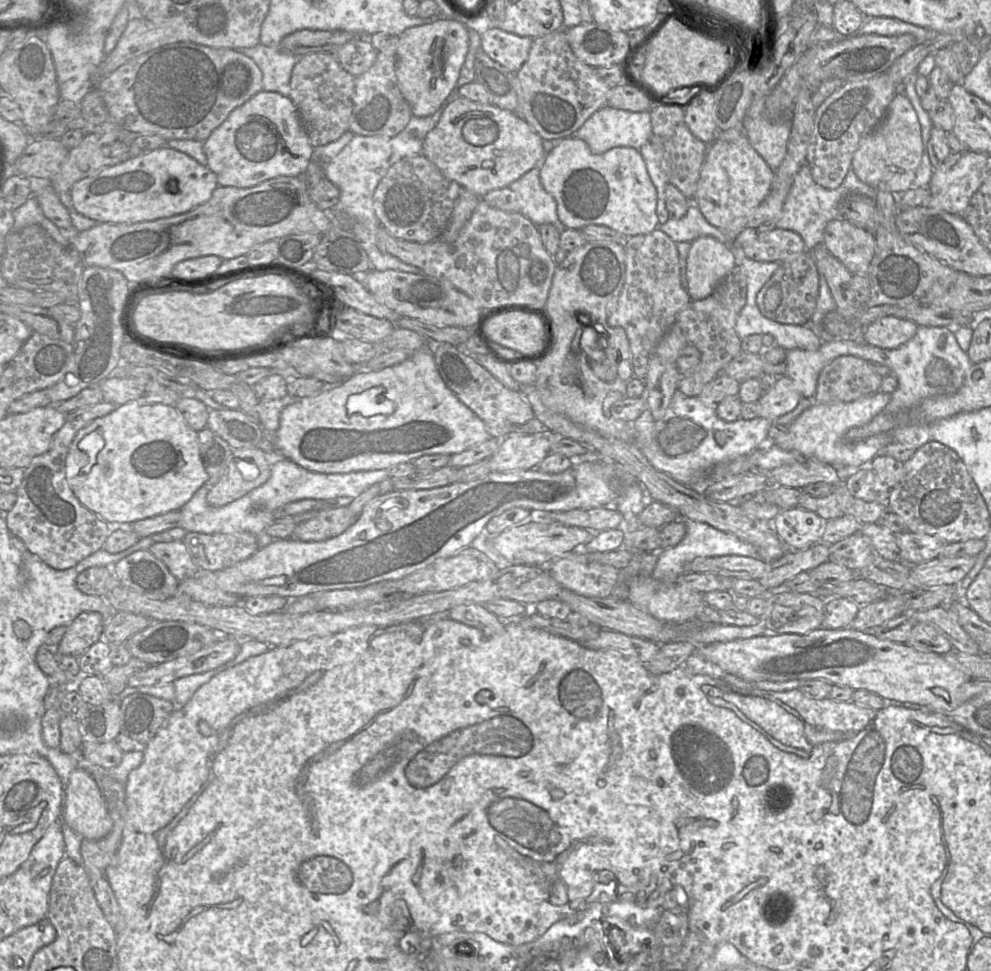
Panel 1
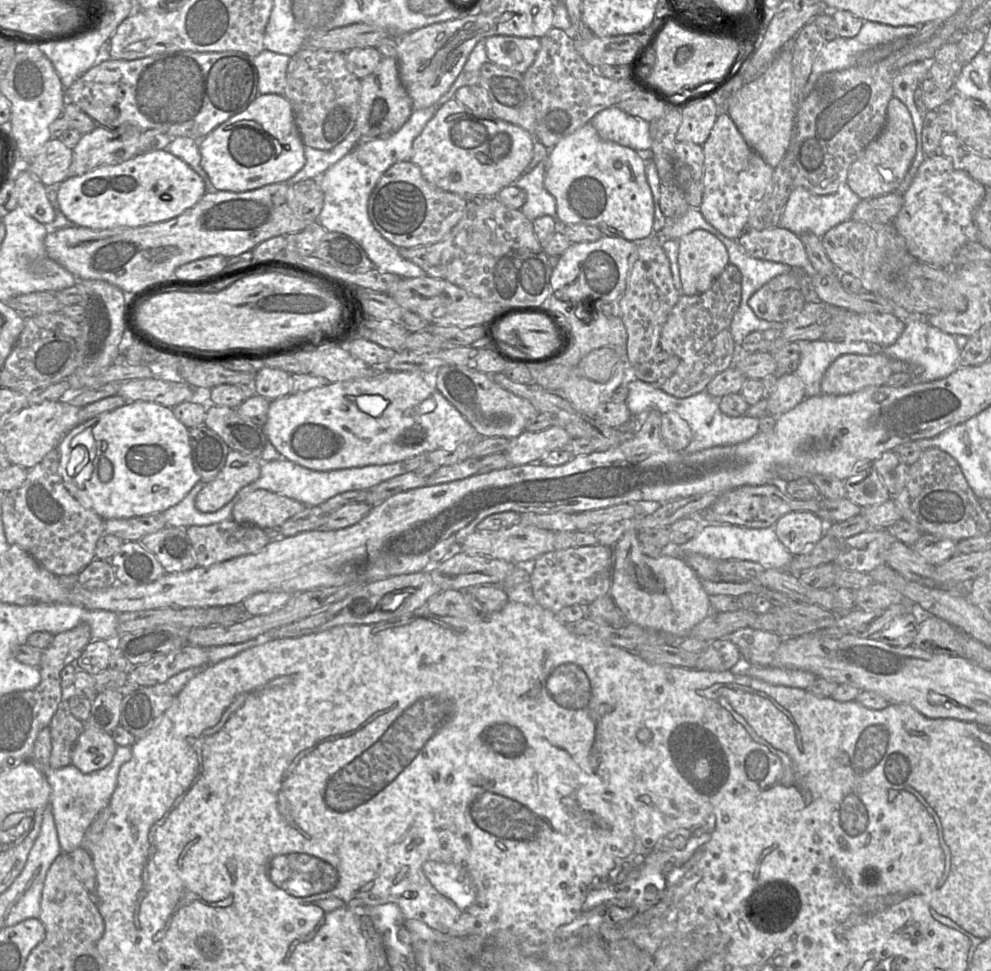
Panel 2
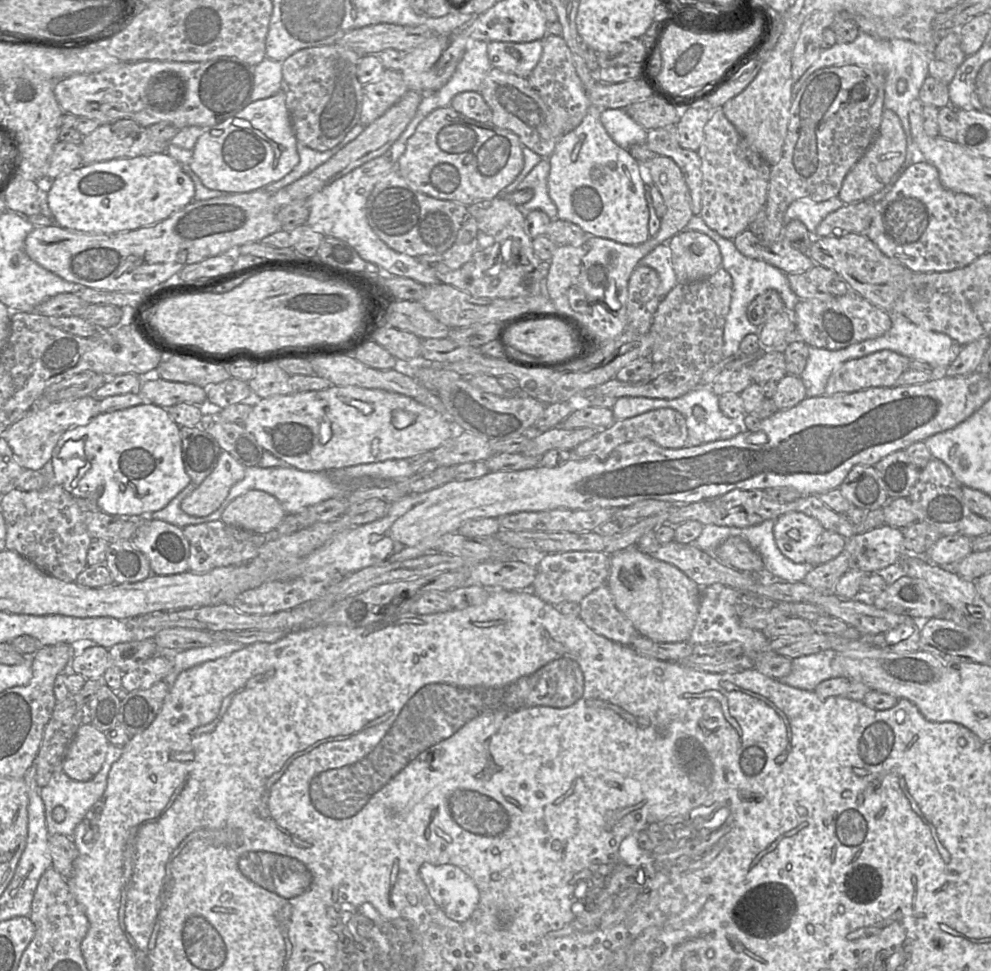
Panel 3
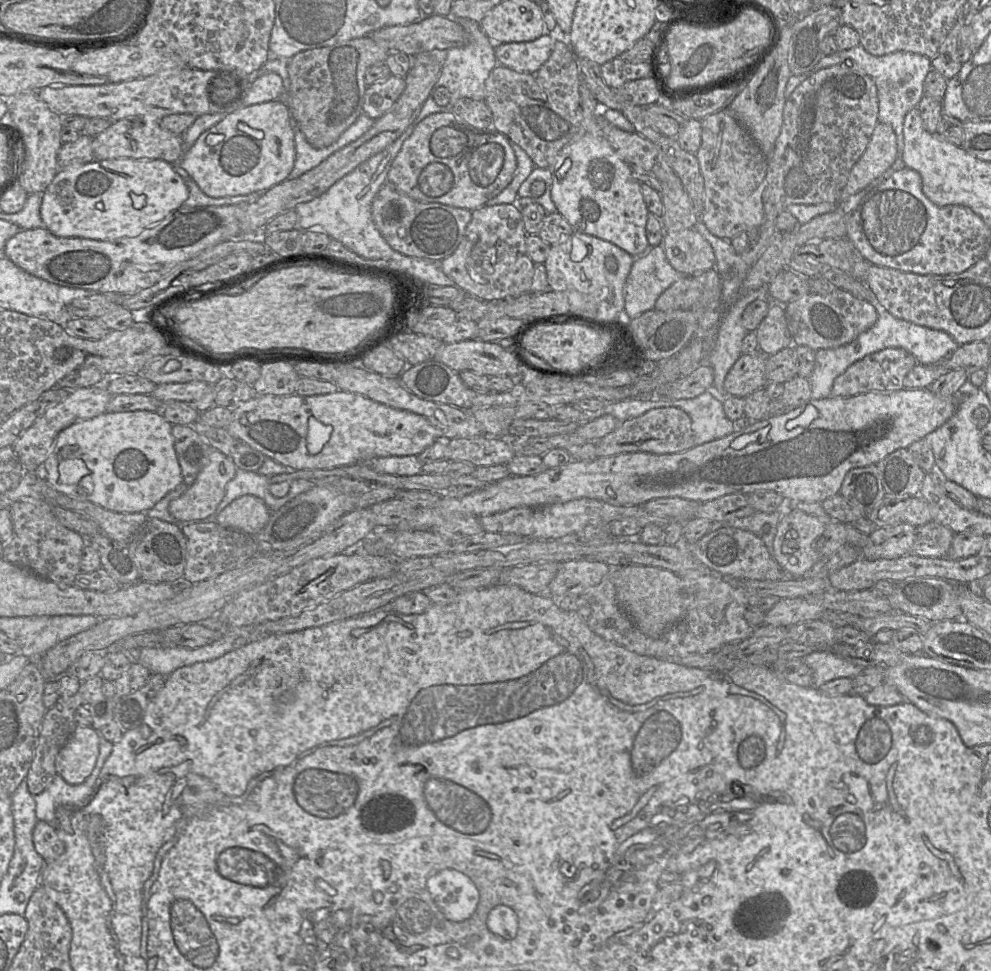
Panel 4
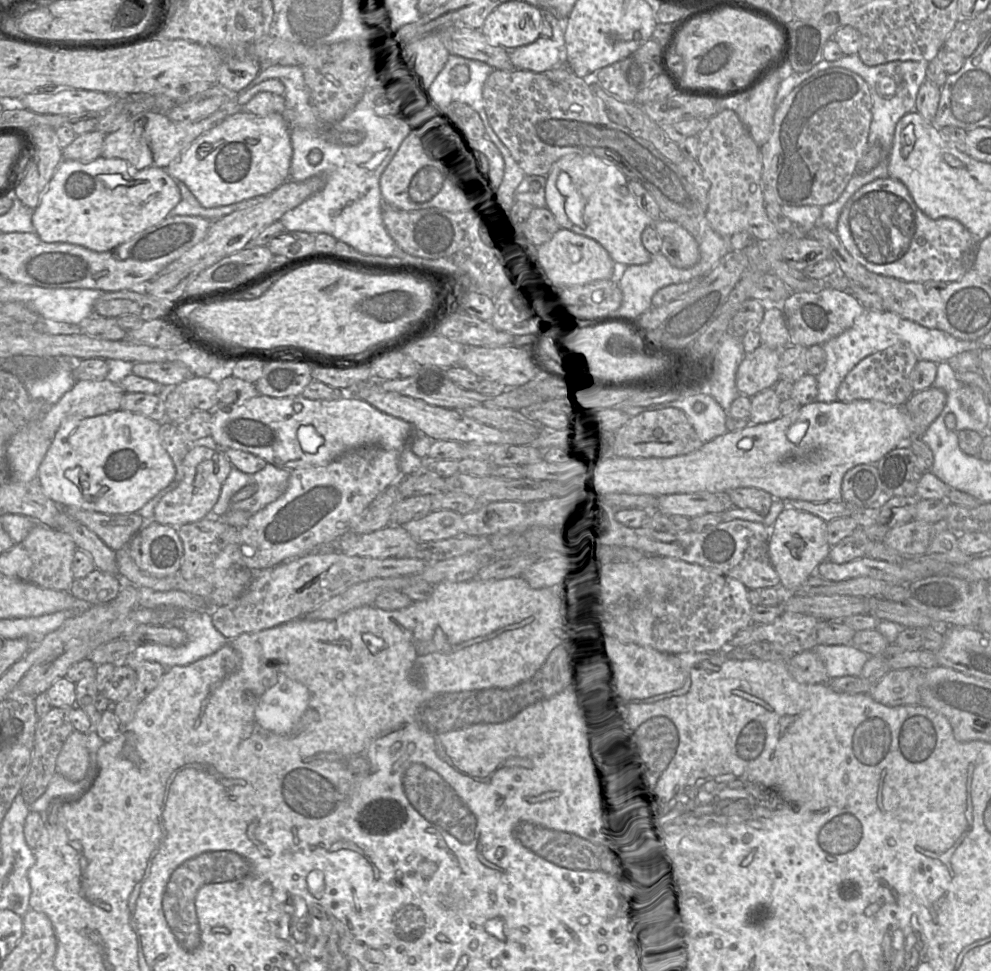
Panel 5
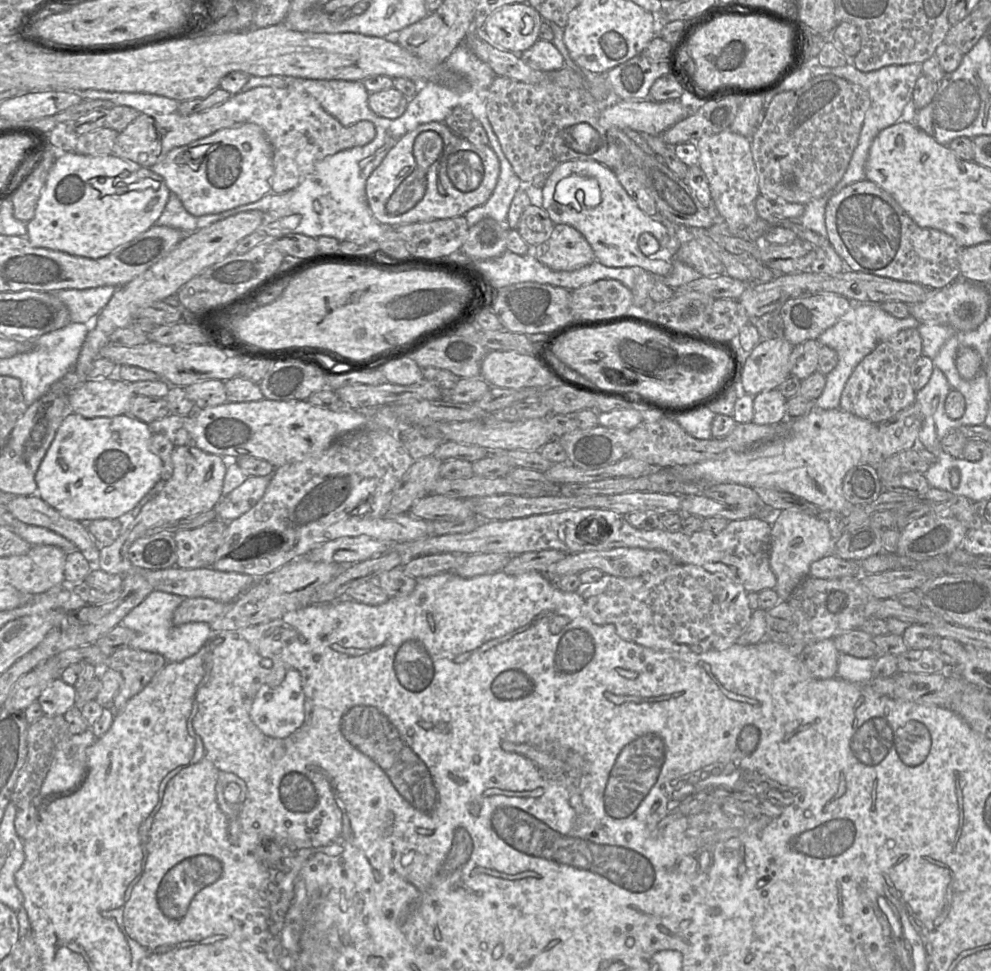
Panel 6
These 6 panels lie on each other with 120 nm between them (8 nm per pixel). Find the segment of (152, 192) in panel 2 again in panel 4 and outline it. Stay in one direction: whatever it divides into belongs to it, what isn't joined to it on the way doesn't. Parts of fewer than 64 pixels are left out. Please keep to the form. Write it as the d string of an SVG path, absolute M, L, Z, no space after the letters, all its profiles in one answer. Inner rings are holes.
M93 160L60 168L43 193L40 216L57 237L114 241L138 236L180 208L188 196L183 178L164 160Z

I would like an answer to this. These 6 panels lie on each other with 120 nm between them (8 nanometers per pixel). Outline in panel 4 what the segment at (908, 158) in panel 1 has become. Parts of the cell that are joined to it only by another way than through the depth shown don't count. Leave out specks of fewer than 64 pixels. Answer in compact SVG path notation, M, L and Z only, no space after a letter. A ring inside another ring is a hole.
M878 123L868 146L853 166L840 201L864 189L892 166L897 157L897 139L891 126Z

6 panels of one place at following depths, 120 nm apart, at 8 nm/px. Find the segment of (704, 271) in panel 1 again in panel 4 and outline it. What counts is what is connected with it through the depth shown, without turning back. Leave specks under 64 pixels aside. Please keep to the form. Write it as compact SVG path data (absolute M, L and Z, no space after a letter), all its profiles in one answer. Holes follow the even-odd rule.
M694 228L665 232L660 246L671 266L685 276L715 268L712 246Z

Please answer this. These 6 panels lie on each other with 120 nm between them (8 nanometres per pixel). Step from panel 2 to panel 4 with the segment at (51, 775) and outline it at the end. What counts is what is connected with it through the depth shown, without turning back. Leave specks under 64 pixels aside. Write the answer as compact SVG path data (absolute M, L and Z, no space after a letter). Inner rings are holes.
M99 733L99 755L90 776L81 784L68 784L56 774L52 783L39 795L34 796L38 821L53 824L60 807L80 807L90 797L103 765L113 750L113 743Z

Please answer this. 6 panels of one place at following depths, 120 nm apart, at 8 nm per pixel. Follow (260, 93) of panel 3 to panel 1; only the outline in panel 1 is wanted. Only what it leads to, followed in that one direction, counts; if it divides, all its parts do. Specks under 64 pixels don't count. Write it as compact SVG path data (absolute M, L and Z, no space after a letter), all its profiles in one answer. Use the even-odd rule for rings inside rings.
M261 43L251 48L234 49L251 58L262 72L262 90L290 95L292 70L300 56L281 48L267 47Z

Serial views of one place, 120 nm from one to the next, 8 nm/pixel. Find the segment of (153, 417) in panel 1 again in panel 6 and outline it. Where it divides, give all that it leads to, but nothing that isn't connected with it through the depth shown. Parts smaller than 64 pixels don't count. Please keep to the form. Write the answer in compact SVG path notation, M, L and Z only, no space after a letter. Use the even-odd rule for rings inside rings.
M74 412L71 413L63 420L62 424L58 428L56 436L36 473L35 481L38 486L37 494L65 518L76 520L83 524L93 520L118 519L122 517L123 515L130 512L160 480L162 472L162 461L150 450L150 439L152 435L153 434L149 429L148 424L130 416L129 414L123 414L114 417L84 418Z

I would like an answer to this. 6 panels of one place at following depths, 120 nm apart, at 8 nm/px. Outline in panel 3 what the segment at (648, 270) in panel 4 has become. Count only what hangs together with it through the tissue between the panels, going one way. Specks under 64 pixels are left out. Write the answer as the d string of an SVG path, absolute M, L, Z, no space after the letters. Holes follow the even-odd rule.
M665 241L656 246L639 261L638 265L648 266L658 273L660 279L658 295L661 298L664 298L678 283L672 266L672 254L669 241Z

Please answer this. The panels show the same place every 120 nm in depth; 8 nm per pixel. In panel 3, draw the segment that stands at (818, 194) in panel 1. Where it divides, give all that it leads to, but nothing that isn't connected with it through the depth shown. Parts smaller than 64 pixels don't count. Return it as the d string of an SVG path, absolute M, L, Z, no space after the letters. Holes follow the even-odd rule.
M837 196L816 202L809 198L793 201L784 214L784 225L791 220L800 220L810 233L814 233L820 222L830 213L844 206L845 203Z

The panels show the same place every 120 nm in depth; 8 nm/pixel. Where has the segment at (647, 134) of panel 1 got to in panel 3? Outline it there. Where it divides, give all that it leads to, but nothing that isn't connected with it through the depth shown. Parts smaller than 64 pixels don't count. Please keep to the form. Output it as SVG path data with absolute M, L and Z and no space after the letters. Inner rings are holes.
M602 109L600 119L607 133L621 148L629 149L647 141L647 130L635 122L625 109Z

